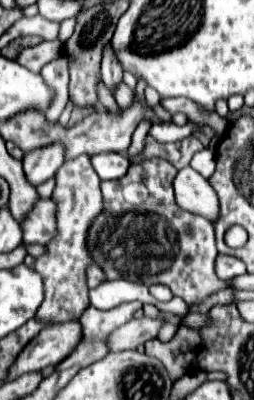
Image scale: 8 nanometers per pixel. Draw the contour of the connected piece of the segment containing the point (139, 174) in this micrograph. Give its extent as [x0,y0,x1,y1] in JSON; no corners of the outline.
[86,158,228,304]

